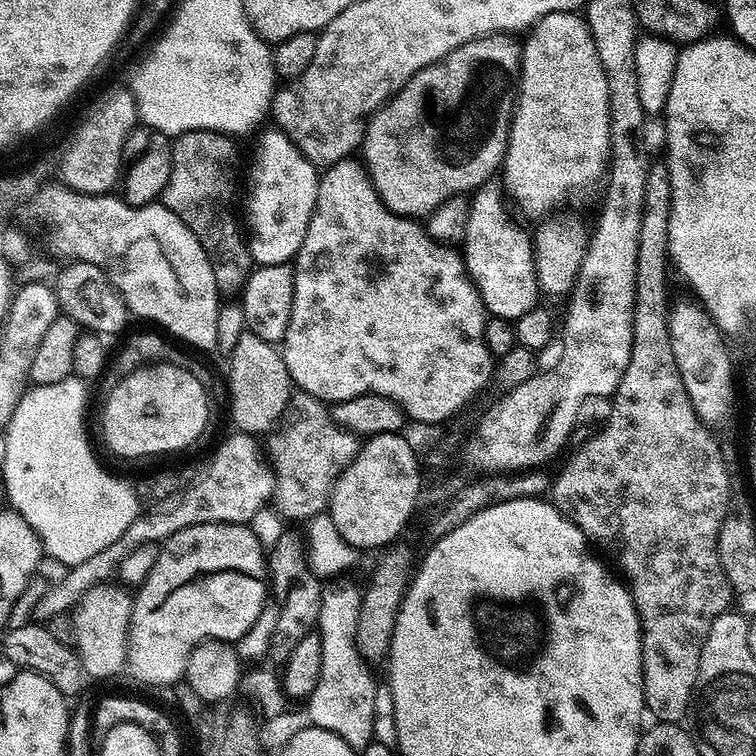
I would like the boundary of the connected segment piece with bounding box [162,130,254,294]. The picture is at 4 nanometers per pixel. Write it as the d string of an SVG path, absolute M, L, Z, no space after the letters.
M206 130L184 132L175 137L170 144L172 169L162 197L166 207L178 214L194 238L198 238L212 263L216 287L224 294L239 293L254 267L241 225L240 228L236 225L236 216L232 213L232 199L236 196L236 163L240 160L235 143L237 141L231 135Z

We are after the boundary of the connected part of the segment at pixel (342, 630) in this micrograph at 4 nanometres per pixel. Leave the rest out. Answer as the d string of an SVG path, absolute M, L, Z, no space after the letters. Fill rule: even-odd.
M344 582L323 587L316 627L321 652L321 674L307 699L309 720L315 727L326 729L355 749L362 751L373 741L376 717L376 684L364 656L357 650L356 634L361 591Z

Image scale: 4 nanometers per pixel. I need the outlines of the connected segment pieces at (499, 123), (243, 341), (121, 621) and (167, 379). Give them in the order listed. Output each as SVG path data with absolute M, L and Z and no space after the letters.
M493 34L458 46L437 64L414 74L400 92L372 113L364 130L362 163L390 211L427 218L446 198L471 194L501 171L520 83L522 44L516 39L512 34Z
M247 330L237 335L235 343L231 345L232 357L228 360L228 408L232 411L235 431L249 434L267 434L280 421L280 415L286 410L294 391L290 374L286 370L284 353L279 347L270 342L262 342L254 333Z
M111 583L96 584L82 598L77 601L70 613L72 619L72 640L74 651L78 657L81 669L85 668L92 676L116 676L126 664L126 631L128 628L128 616L132 612L133 597L126 593L111 588Z
M145 364L144 367L131 372L124 380L117 380L111 385L112 393L108 396L108 401L104 404L104 413L100 416L100 432L104 435L104 444L116 456L129 456L136 460L139 456L160 456L163 452L180 452L183 448L188 448L204 432L204 427L208 424L208 392L204 389L204 384L199 380L196 372L191 372L185 368L179 368L173 364Z

